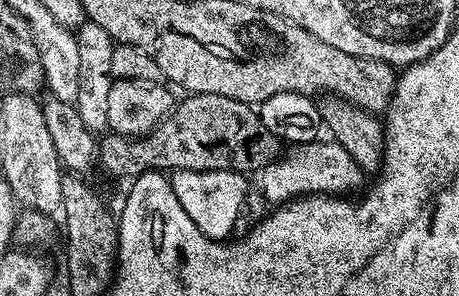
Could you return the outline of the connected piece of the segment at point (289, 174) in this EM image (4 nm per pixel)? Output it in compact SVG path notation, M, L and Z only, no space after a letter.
M318 138L290 152L293 152L290 156L282 155L260 173L261 192L270 200L270 205L280 206L310 194L349 194L361 184L363 173L355 158L332 138Z

